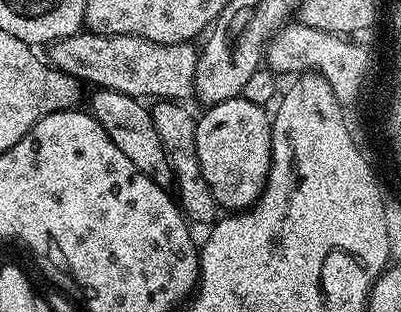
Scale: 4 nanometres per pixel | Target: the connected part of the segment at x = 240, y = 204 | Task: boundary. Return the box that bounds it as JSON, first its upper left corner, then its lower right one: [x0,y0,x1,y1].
[195,96,271,210]

